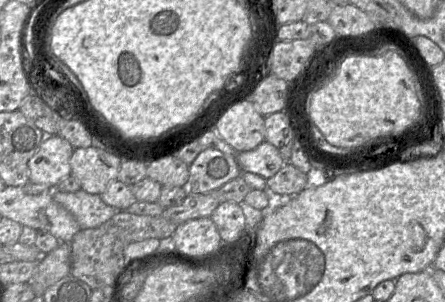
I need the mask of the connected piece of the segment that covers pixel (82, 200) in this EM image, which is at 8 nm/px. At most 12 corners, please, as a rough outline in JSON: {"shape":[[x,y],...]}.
{"shape":[[82,189],[53,198],[81,229],[97,228],[119,212]]}

